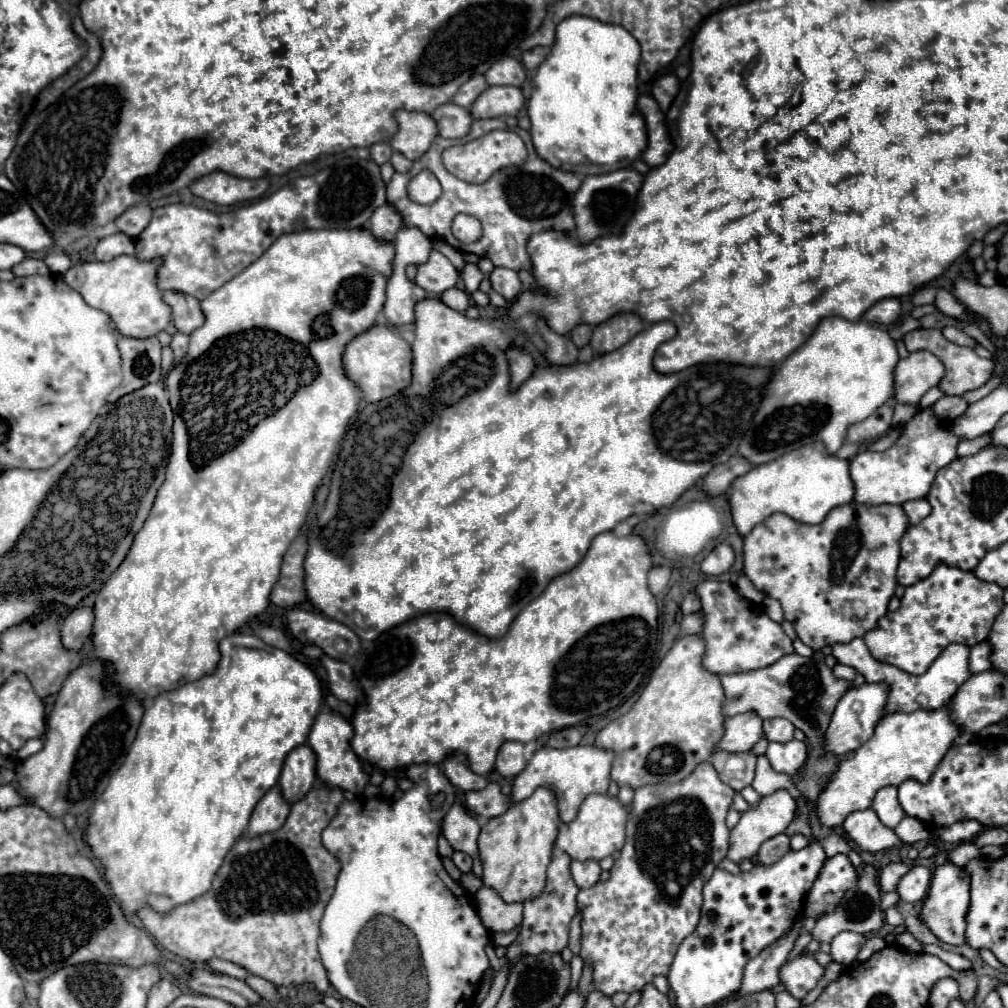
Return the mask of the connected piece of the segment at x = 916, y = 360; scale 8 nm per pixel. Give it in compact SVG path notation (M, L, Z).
M917 351L899 359L895 367L895 391L891 403L917 405L931 387L937 387L943 375L945 369L933 353Z

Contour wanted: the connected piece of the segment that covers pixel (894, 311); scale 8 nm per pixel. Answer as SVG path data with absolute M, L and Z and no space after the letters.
M889 297L889 299L883 299L883 301L877 301L875 305L863 315L867 321L871 323L881 323L881 325L891 325L897 321L899 317L899 311L901 311L901 305L895 297Z

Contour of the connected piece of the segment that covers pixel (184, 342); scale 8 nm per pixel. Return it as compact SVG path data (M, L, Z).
M175 333L175 335L173 335L171 349L173 349L177 361L187 353L187 345L189 345L189 335L185 335L185 333Z

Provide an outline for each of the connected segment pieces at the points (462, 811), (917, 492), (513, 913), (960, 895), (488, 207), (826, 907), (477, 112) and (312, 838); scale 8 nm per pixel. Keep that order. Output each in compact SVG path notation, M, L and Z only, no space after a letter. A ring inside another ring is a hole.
M453 803L443 819L443 835L451 843L453 849L467 853L473 860L473 873L481 878L482 863L479 858L477 840L479 837L479 823L477 819L461 805Z
M931 407L927 409L921 409L907 425L905 425L905 431L903 435L897 439L897 443L883 451L883 453L877 453L877 451L861 451L857 453L853 459L851 459L851 465L849 465L849 475L851 475L851 481L855 485L855 497L853 497L853 503L857 505L883 505L883 503L889 503L889 505L903 505L905 501L915 501L915 499L925 499L927 493L929 493L929 487L931 487L931 481L935 479L937 471L947 467L953 459L957 459L957 443L959 439L947 429L947 425L943 421L939 421L933 413L931 413Z
M481 887L479 893L475 893L475 905L481 923L491 933L509 933L523 921L523 905L503 903L501 897L489 887Z
M943 863L935 867L931 877L929 893L923 899L921 905L921 921L933 931L935 937L939 937L943 943L965 943L965 915L969 909L969 877L963 873L961 867L955 867L953 863Z
M519 131L521 139L525 141L529 149L529 159L519 167L519 179L517 179L517 167L507 167L501 169L499 173L493 173L485 183L467 183L457 179L455 175L447 173L441 165L441 141L443 137L437 137L429 151L419 157L409 173L397 173L393 175L391 183L387 185L387 201L403 215L405 225L415 225L423 229L423 233L431 239L441 239L451 243L455 249L463 253L475 253L475 255L485 255L493 261L493 265L507 267L513 271L519 269L529 269L529 257L525 251L525 243L529 235L555 229L569 213L571 213L571 197L575 189L579 187L581 179L579 175L571 171L555 171L551 165L547 165L535 151L531 143L529 131ZM419 171L431 171L439 183L441 183L441 197L431 203L431 205L419 205L413 203L407 195L407 185L409 181L419 175ZM457 213L467 213L473 215L481 221L483 225L483 235L475 243L459 243L455 235L451 233L451 223Z
M839 853L829 857L813 883L813 889L807 895L805 917L819 919L821 915L833 913L843 895L853 889L857 883L857 871L851 865L849 857Z
M489 87L471 105L473 119L493 119L503 115L517 115L525 99L519 87Z
M315 785L301 801L303 803L295 803L291 807L285 825L275 833L259 835L253 839L243 835L233 845L231 853L227 853L213 881L213 887L203 897L197 897L187 905L179 905L167 915L159 915L153 909L139 911L139 919L143 921L145 929L165 951L199 965L205 965L209 959L225 959L245 967L251 975L259 975L275 983L277 987L313 983L315 993L325 993L331 987L327 971L319 959L317 937L323 909L333 895L339 863L323 847L321 833L331 823L331 819L337 817L339 805L343 803L343 793L339 789Z

